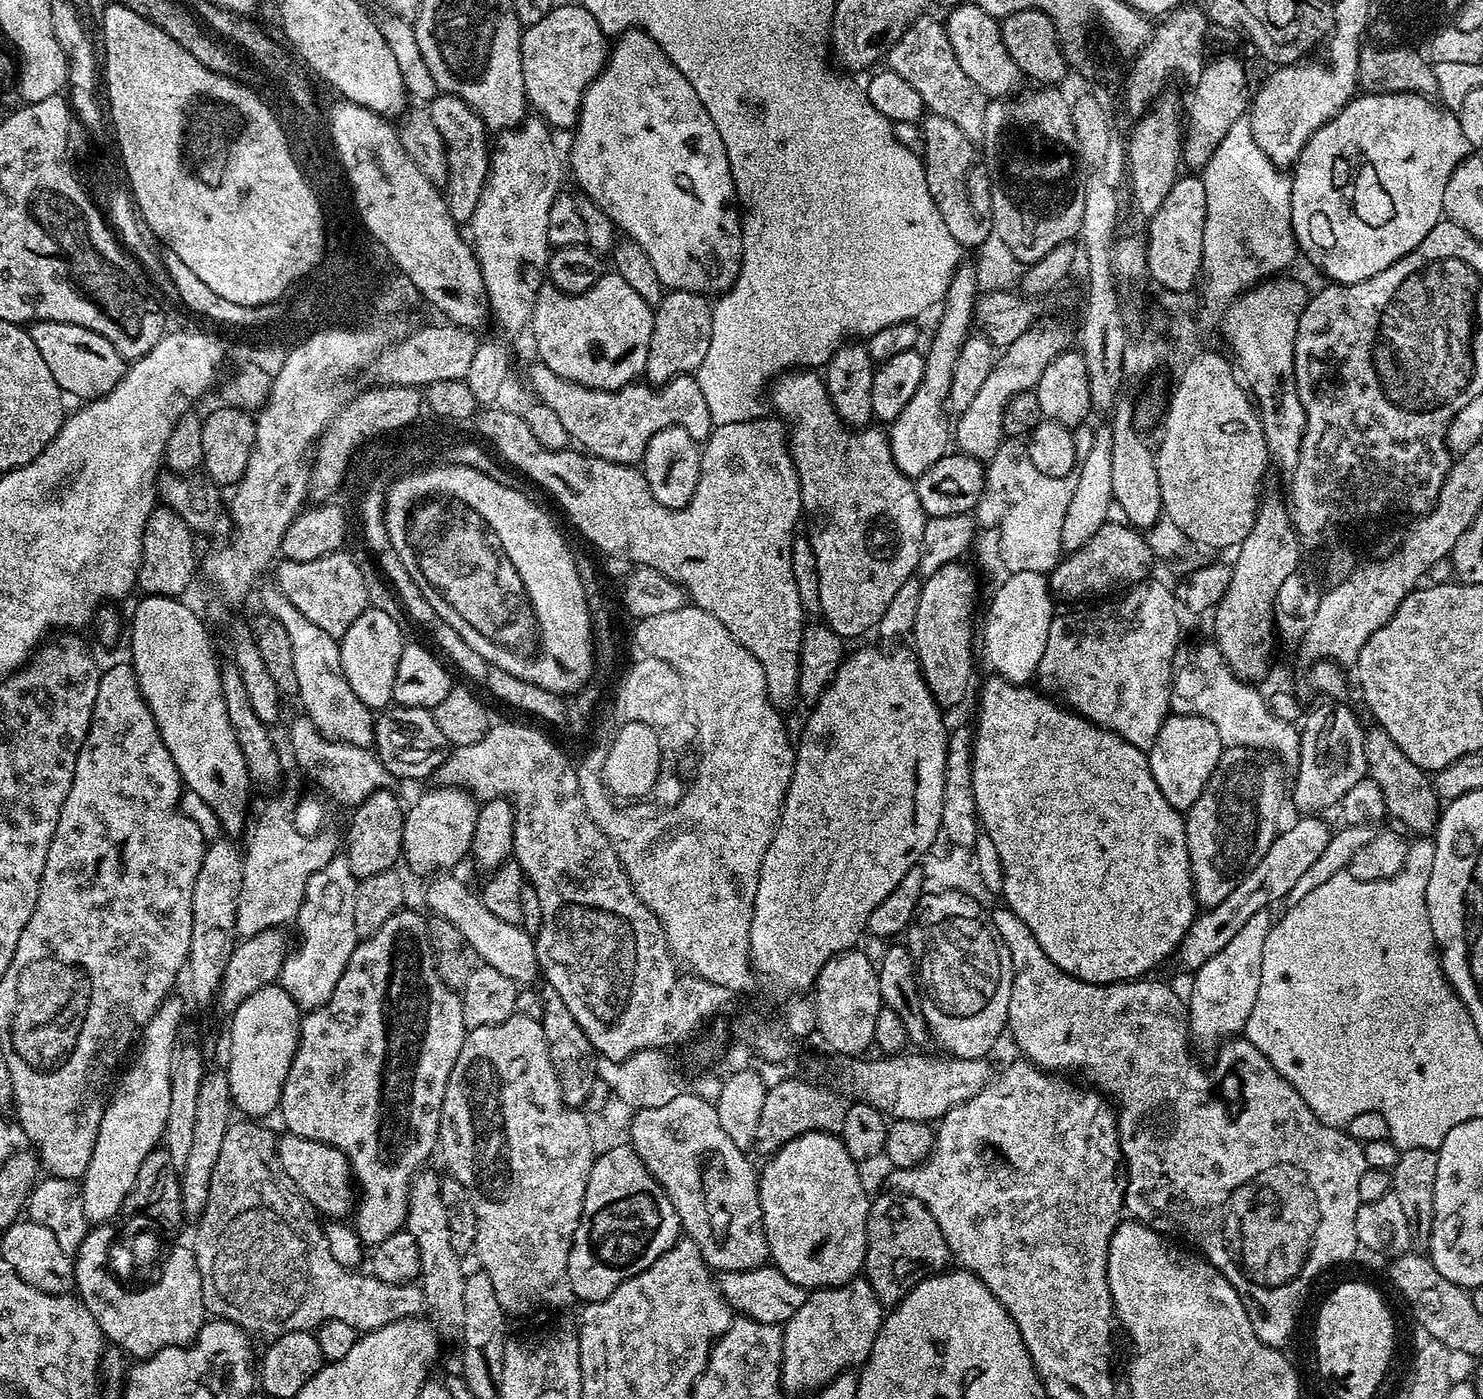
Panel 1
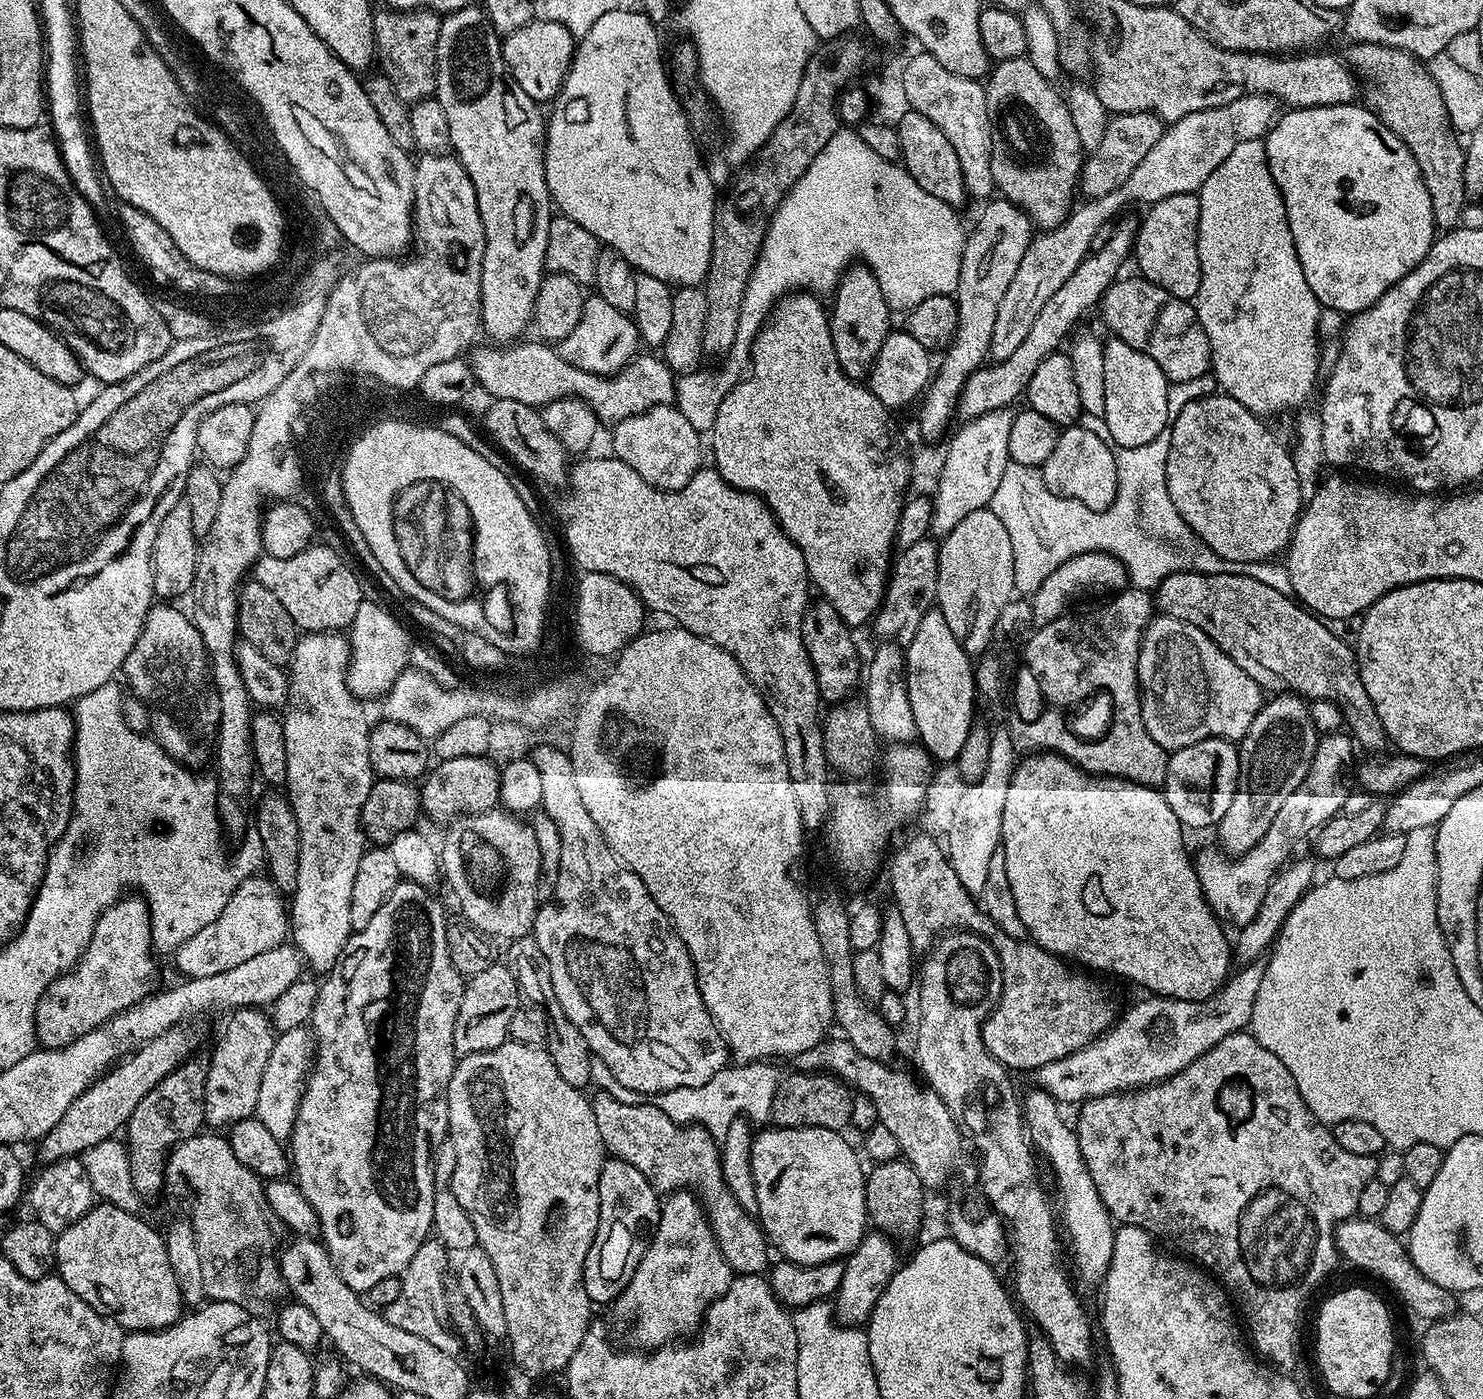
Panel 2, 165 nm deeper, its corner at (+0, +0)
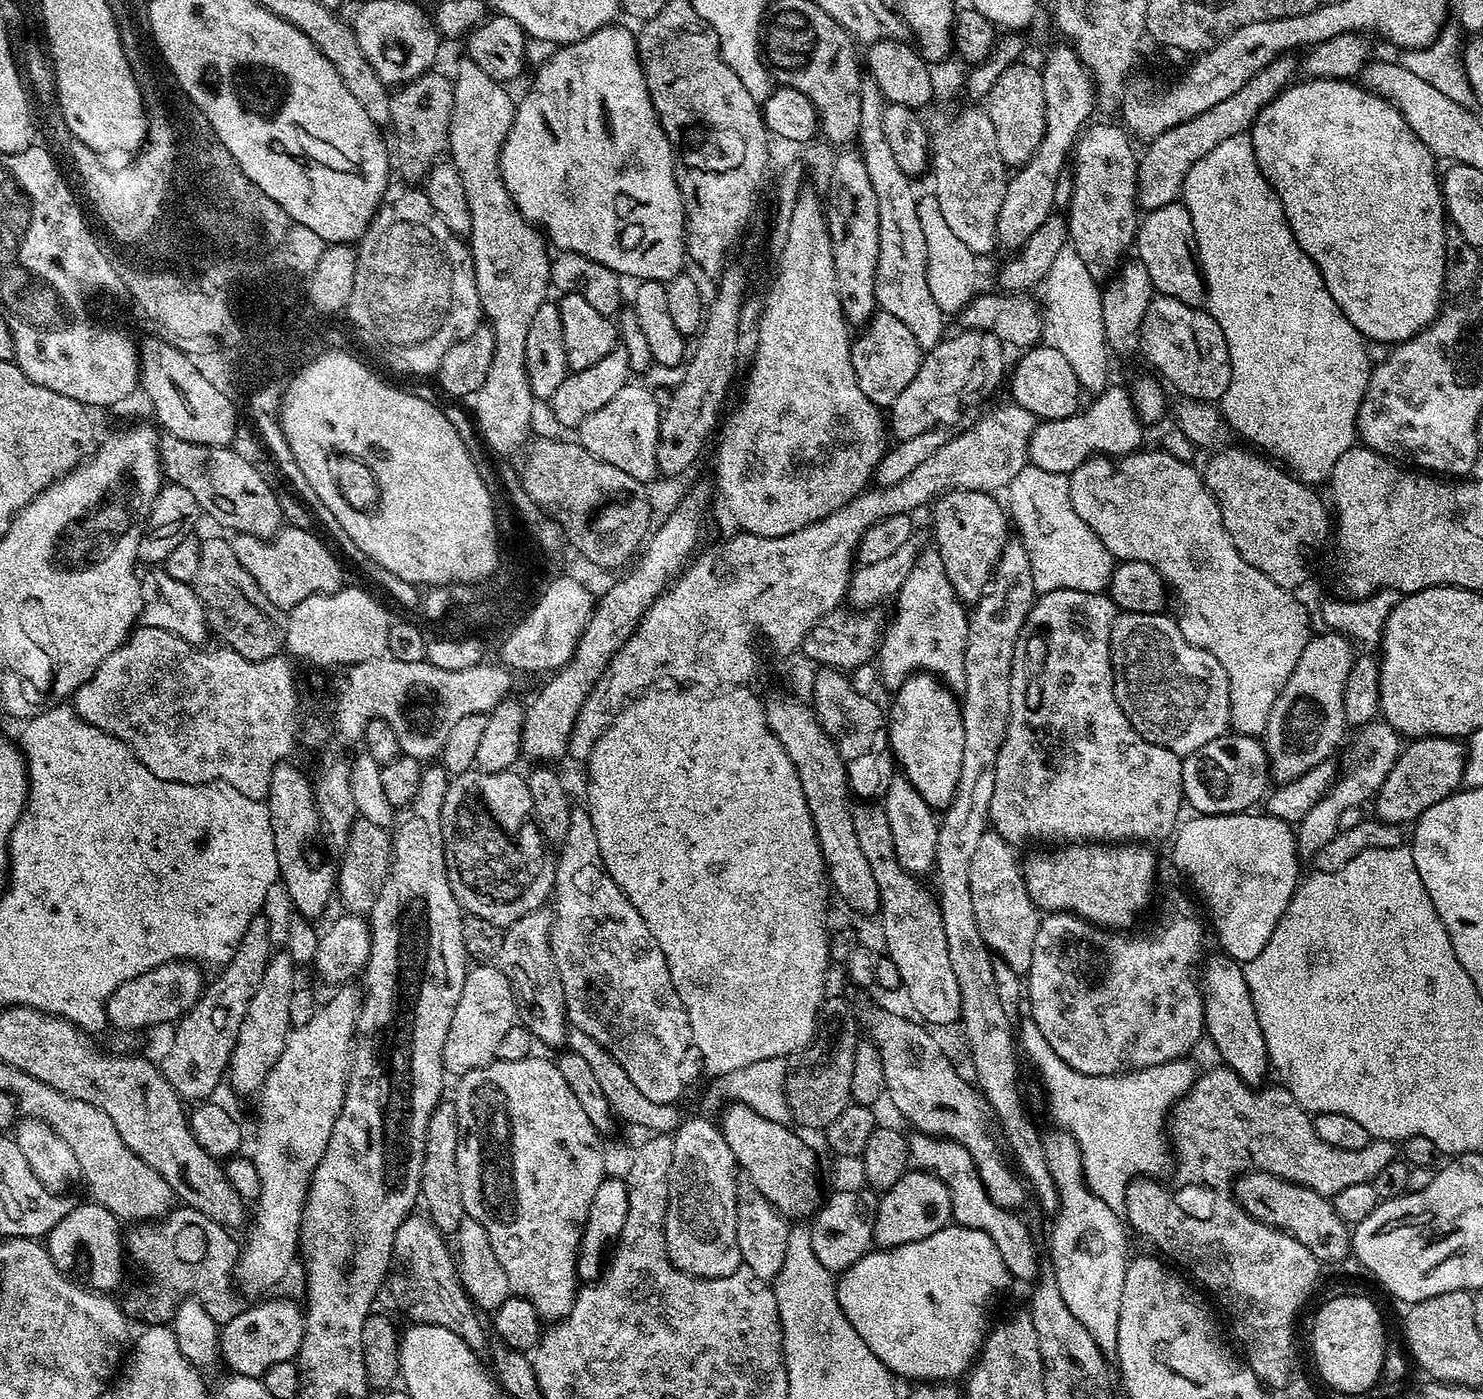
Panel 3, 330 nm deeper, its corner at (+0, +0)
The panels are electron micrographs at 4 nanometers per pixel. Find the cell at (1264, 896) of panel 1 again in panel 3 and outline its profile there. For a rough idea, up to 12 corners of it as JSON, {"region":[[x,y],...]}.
{"region":[[1422,736],[1376,793],[1384,824],[1408,824],[1464,784],[1466,748]]}

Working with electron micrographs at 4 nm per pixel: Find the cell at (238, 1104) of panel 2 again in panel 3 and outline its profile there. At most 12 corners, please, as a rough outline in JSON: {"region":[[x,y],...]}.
{"region":[[277,951],[242,1018],[226,1073],[255,1097],[282,1056],[297,965]]}

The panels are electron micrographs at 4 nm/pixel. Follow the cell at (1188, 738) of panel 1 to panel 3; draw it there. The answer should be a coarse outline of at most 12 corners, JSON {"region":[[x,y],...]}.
{"region":[[1225,734],[1183,757],[1187,807],[1255,809],[1270,752]]}

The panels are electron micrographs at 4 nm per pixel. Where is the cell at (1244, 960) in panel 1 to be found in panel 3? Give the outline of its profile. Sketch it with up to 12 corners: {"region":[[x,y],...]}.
{"region":[[1365,724],[1364,761],[1339,777],[1295,829],[1301,857],[1337,839],[1342,810],[1367,805],[1396,760],[1402,737]]}

